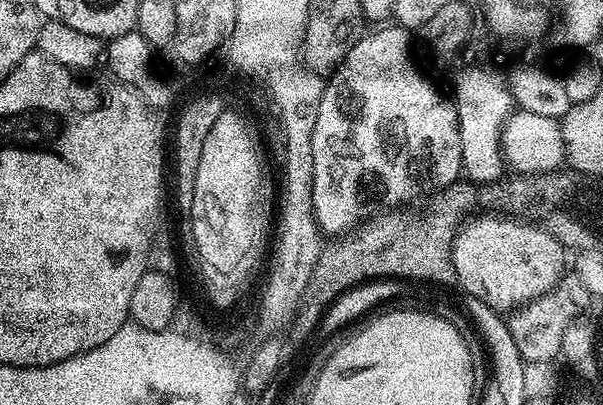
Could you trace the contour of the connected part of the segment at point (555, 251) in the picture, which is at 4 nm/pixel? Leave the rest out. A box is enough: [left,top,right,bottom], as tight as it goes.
[453,217,566,311]

